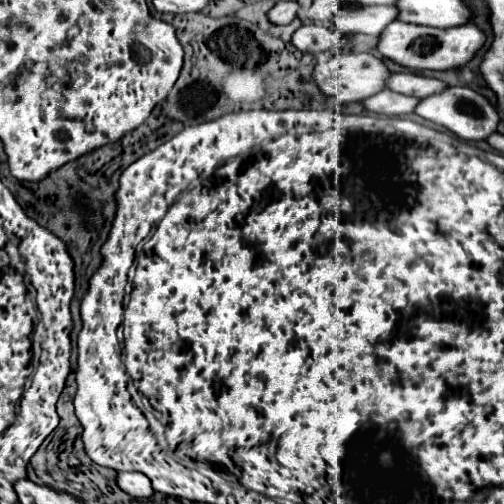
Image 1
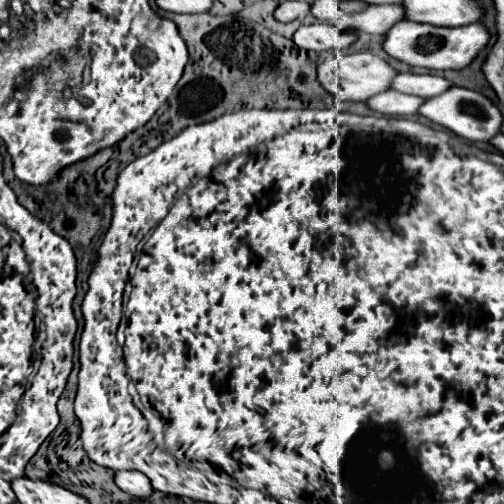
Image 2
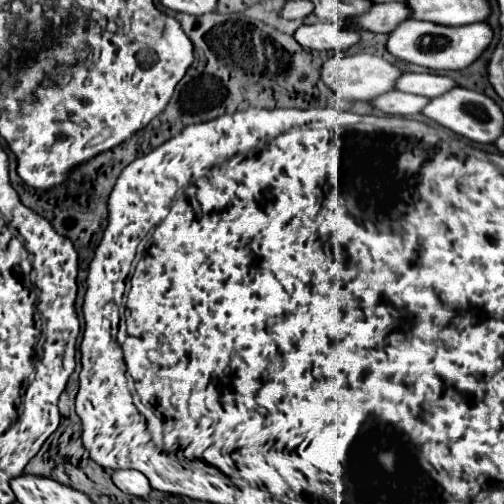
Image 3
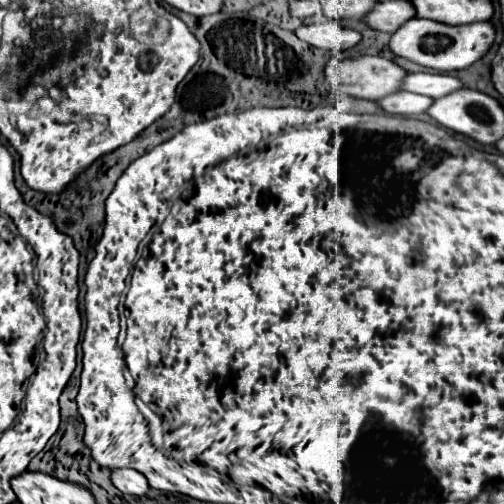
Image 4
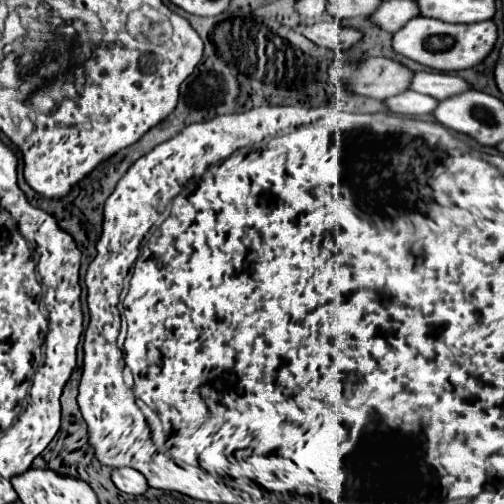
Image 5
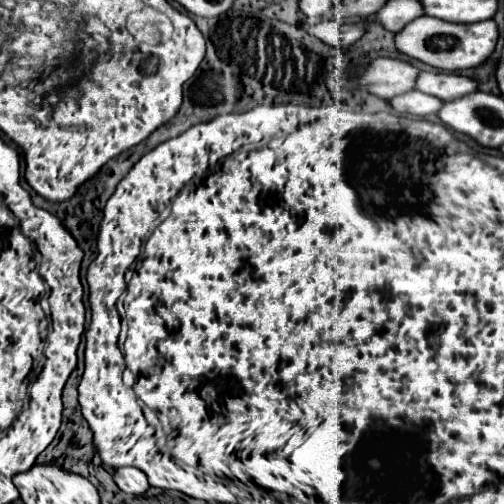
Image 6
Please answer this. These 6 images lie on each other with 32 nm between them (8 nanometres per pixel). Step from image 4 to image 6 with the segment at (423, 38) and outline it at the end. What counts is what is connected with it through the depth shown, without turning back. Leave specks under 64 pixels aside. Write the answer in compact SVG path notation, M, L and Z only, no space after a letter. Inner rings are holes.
M420 16L406 24L394 38L396 50L438 70L466 70L480 66L496 48L498 28L494 20L484 20L476 24L452 24L436 20L432 16Z

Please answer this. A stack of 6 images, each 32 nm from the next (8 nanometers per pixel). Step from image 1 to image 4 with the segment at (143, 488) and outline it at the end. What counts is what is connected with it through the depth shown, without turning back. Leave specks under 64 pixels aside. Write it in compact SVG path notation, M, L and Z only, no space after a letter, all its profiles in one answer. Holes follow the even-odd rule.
M114 470L112 472L112 482L116 484L116 488L120 488L120 492L124 494L132 494L132 496L144 496L150 486L148 480L144 478L144 474L140 474L138 470Z

